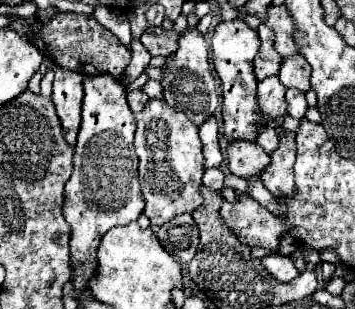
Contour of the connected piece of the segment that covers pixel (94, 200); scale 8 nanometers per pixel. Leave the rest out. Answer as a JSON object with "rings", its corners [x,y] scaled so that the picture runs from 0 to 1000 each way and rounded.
{"rings":[[[310,236],[237,249],[231,411],[208,476],[208,560],[180,605],[180,702],[203,735],[203,916],[242,935],[270,871],[270,806],[282,767],[315,728],[361,728],[383,715],[406,676],[389,592],[389,508],[377,489],[377,366],[355,327],[355,282]]]}

